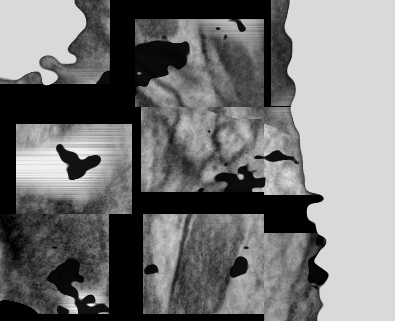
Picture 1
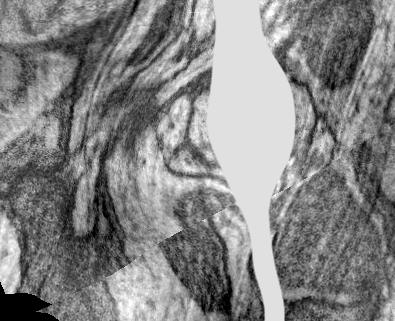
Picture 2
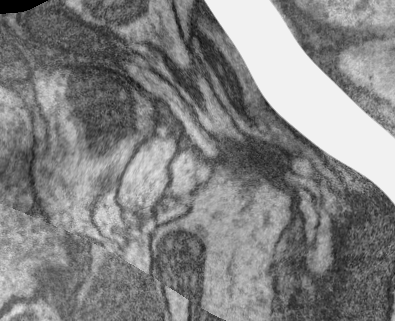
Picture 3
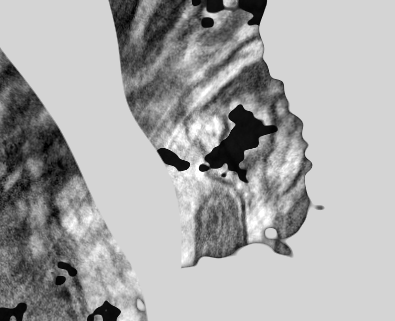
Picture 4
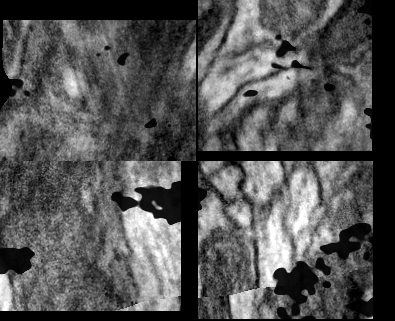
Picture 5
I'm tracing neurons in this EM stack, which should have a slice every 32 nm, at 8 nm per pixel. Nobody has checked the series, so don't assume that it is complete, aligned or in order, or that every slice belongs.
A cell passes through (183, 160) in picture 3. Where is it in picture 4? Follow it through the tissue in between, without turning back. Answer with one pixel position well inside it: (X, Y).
(209, 137)

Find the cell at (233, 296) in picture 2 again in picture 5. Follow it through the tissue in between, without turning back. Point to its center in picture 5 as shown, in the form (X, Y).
(274, 251)

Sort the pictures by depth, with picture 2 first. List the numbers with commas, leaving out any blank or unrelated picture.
2, 3, 4, 1, 5

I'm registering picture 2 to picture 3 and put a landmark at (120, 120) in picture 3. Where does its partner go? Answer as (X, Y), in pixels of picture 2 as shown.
(325, 62)

